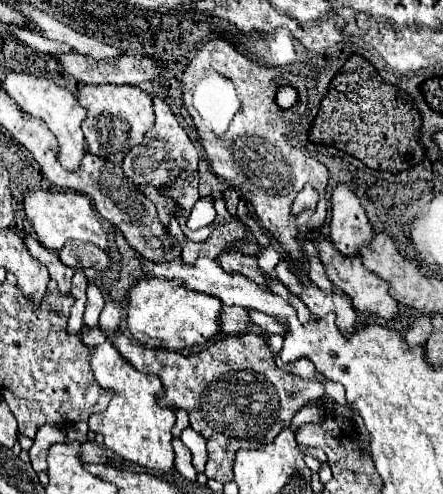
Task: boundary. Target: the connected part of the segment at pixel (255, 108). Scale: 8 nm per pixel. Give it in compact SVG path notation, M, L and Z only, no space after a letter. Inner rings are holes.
M209 40L209 44L213 42L219 48L209 50L209 56L213 58L211 66L221 68L221 74L235 84L237 96L241 100L241 110L231 118L225 130L219 124L201 124L201 110L195 110L193 106L187 110L195 122L195 130L205 148L207 162L217 176L221 176L241 198L247 200L247 204L253 206L257 218L277 238L277 242L289 254L289 260L303 264L303 250L299 238L307 232L319 230L323 226L321 220L327 210L325 188L329 184L329 172L319 160L307 156L301 150L309 140L307 132L323 100L327 78L321 78L317 86L305 86L303 78L287 72L287 68L265 66L263 62L241 54L225 40ZM279 86L291 86L297 90L297 104L293 104L289 110L281 110L273 102L273 96ZM297 144L301 148L295 148ZM305 184L313 184L315 190L319 190L321 206L317 206L315 212L305 212L303 216L293 218L289 214L291 204Z

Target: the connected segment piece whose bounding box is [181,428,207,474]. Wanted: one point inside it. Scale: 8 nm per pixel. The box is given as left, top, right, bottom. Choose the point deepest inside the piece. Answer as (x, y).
(195, 442)

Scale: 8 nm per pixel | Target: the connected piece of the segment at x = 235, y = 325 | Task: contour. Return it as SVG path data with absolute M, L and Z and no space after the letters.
M223 306L219 314L219 326L223 334L237 334L249 326L249 312L239 306Z

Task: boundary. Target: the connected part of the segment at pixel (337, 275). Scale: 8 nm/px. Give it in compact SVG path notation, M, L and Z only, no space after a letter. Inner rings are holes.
M319 240L317 242L317 250L319 250L319 258L327 270L329 280L341 290L345 292L355 310L363 312L363 314L375 314L381 316L385 320L399 320L399 306L397 302L389 296L389 284L385 280L381 280L379 276L375 276L373 272L369 272L359 256L343 256L339 250L335 250L335 246L329 240Z

